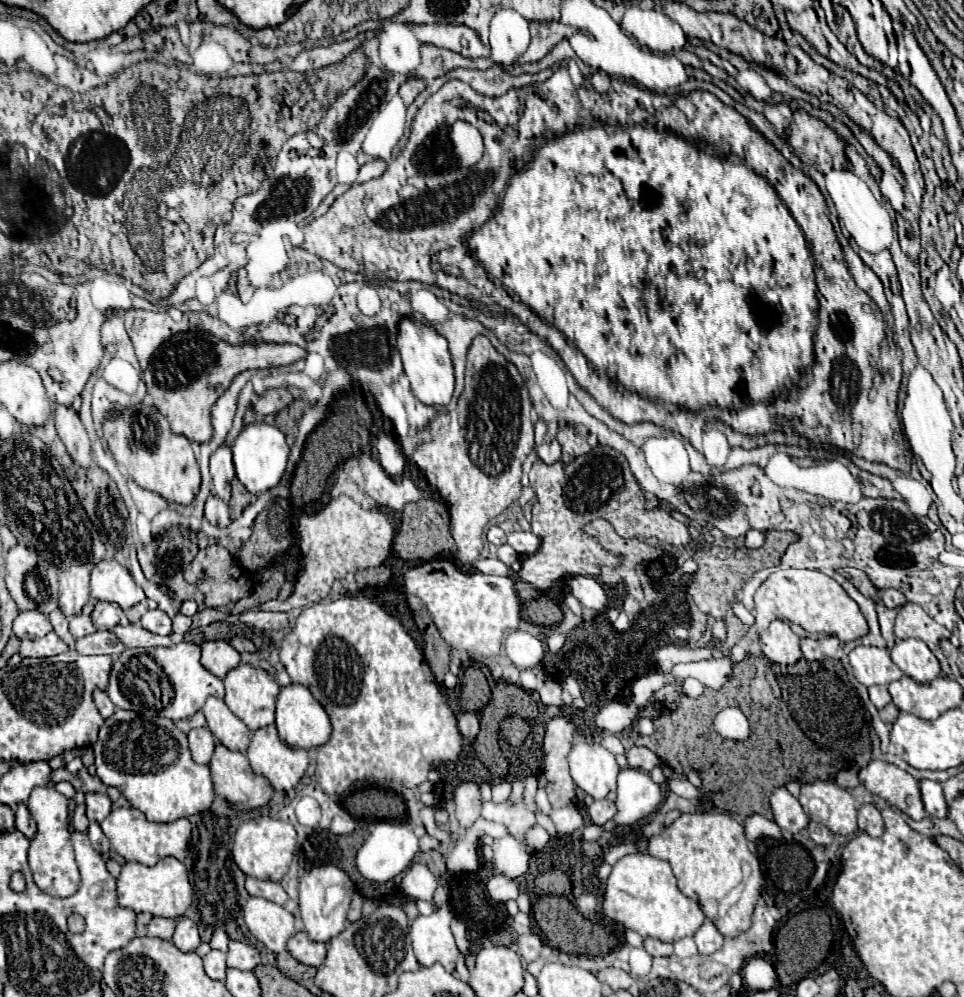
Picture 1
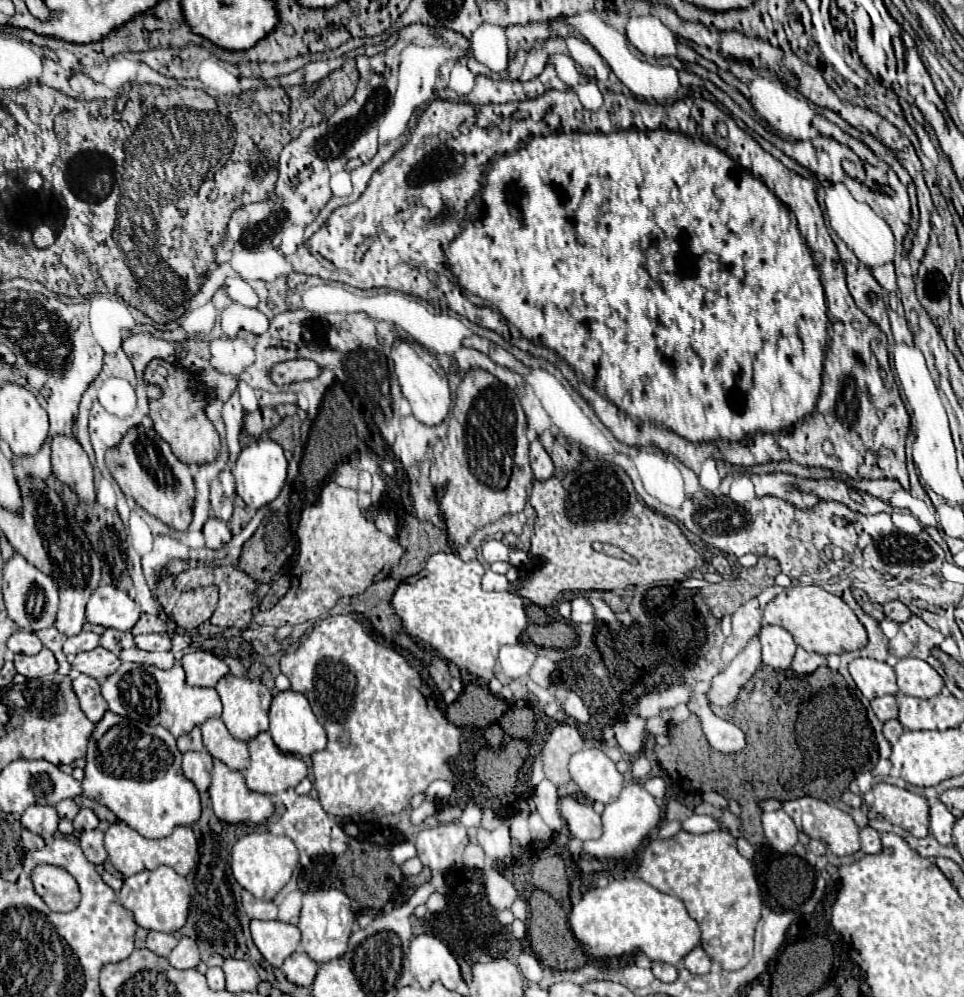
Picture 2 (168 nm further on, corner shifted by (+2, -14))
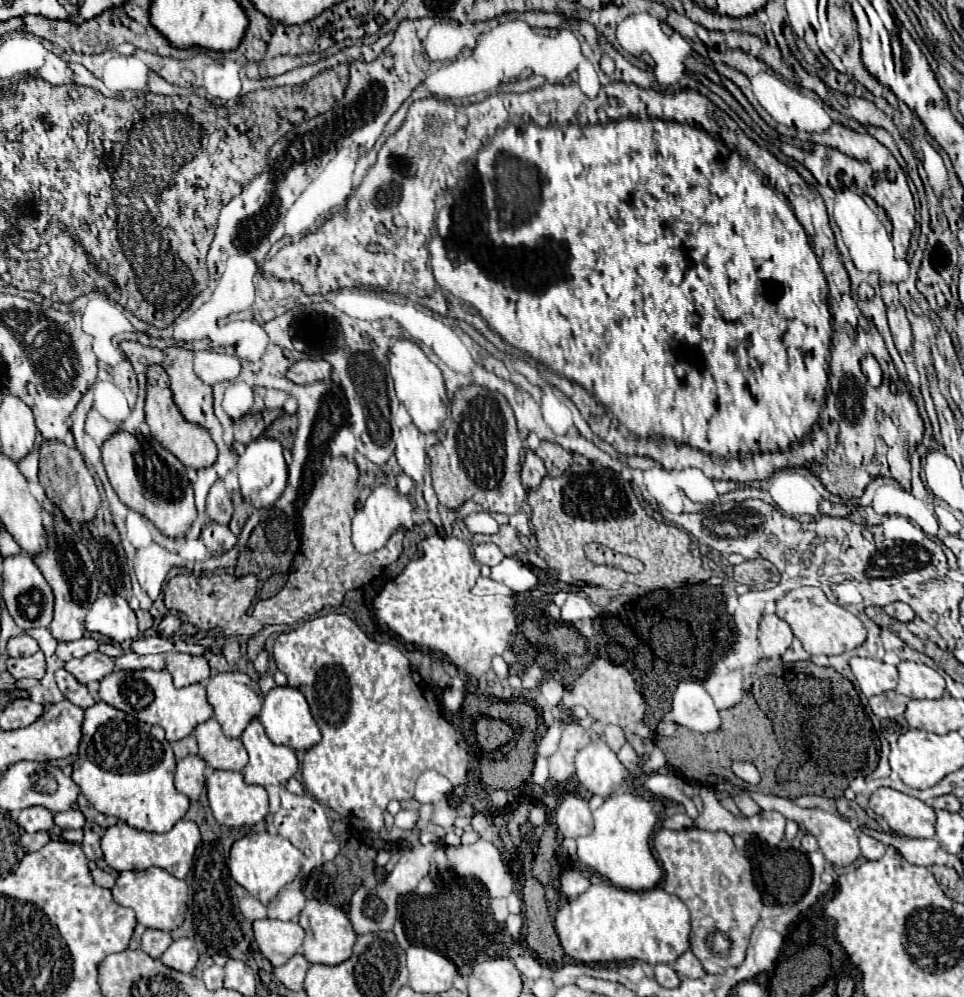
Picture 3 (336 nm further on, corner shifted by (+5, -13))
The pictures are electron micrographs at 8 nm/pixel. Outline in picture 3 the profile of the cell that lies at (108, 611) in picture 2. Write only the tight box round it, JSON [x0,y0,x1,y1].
[85,595,139,643]

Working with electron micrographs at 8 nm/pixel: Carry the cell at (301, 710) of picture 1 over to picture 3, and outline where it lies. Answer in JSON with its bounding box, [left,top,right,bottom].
[259,687,321,751]

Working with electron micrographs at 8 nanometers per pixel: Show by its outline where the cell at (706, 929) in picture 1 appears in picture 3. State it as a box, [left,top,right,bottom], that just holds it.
[675,951,705,979]

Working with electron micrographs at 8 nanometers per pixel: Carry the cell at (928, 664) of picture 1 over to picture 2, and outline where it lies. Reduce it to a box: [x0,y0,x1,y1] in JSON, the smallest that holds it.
[894,658,944,700]

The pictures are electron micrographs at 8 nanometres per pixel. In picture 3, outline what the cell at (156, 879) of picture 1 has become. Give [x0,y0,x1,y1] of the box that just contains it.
[111,867,189,933]

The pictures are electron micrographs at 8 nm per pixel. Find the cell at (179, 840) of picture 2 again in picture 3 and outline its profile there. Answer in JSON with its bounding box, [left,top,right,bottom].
[101,819,201,879]

